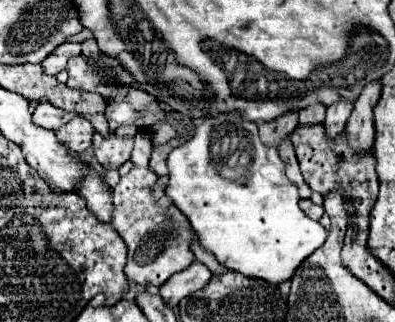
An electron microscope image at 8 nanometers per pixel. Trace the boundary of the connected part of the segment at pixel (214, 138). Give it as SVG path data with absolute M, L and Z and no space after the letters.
M240 110L204 118L202 124L194 128L192 138L170 152L168 170L170 182L166 186L166 196L190 220L200 244L228 270L280 284L290 280L298 264L326 240L322 224L310 220L302 212L298 190L286 178L278 150L260 142L256 122L246 120Z

